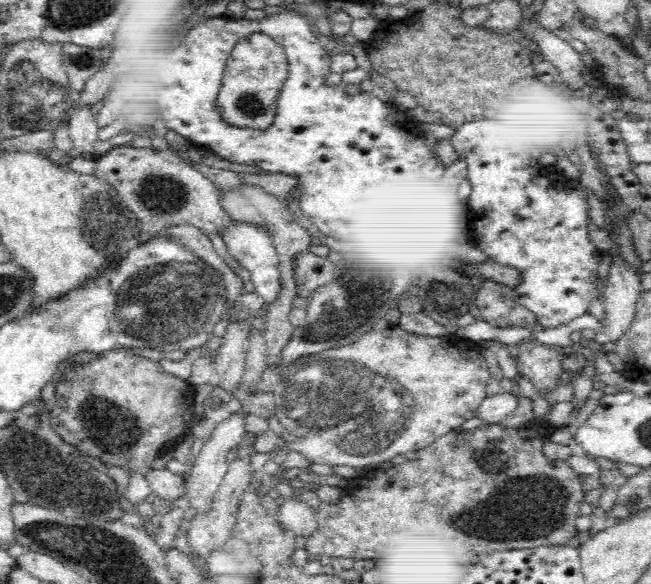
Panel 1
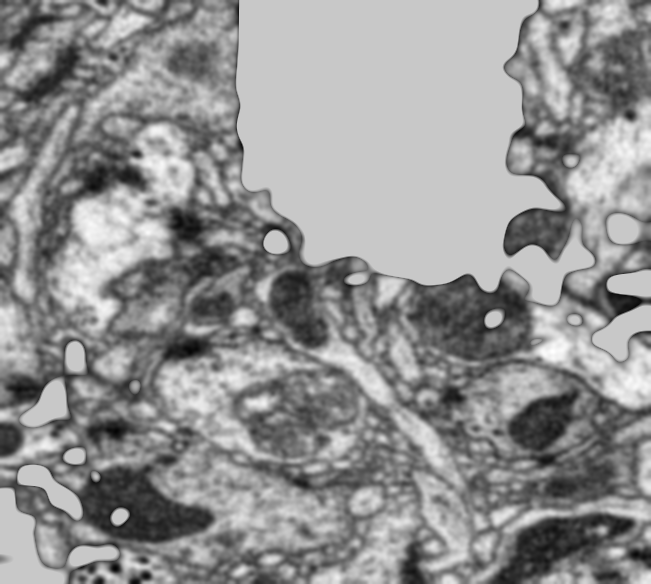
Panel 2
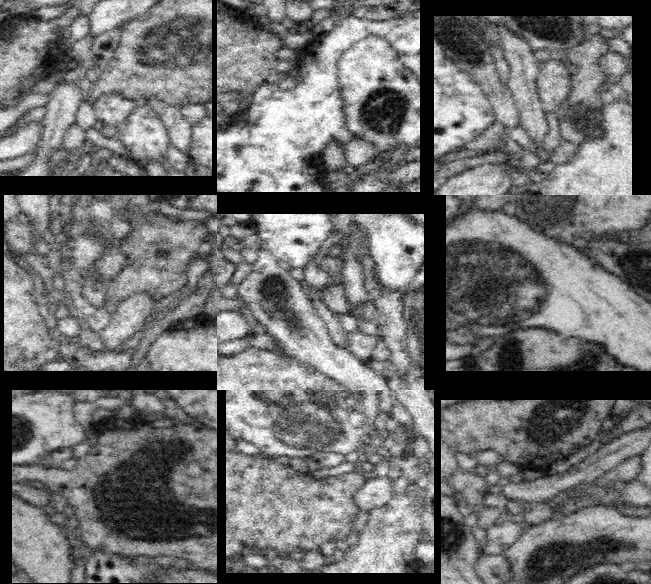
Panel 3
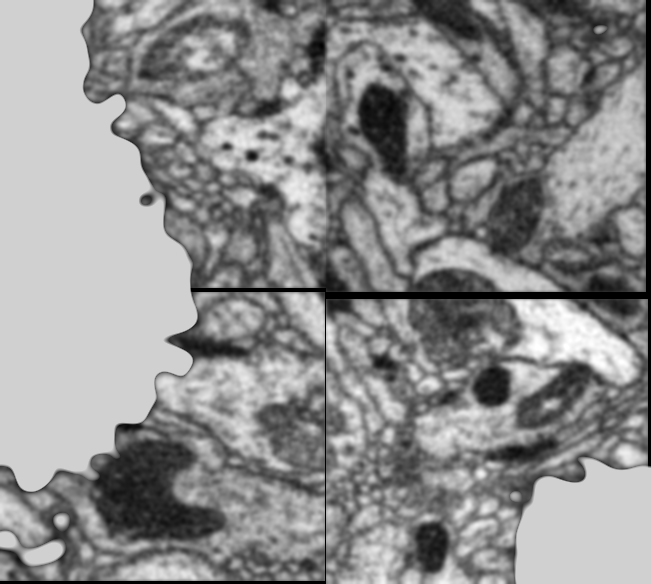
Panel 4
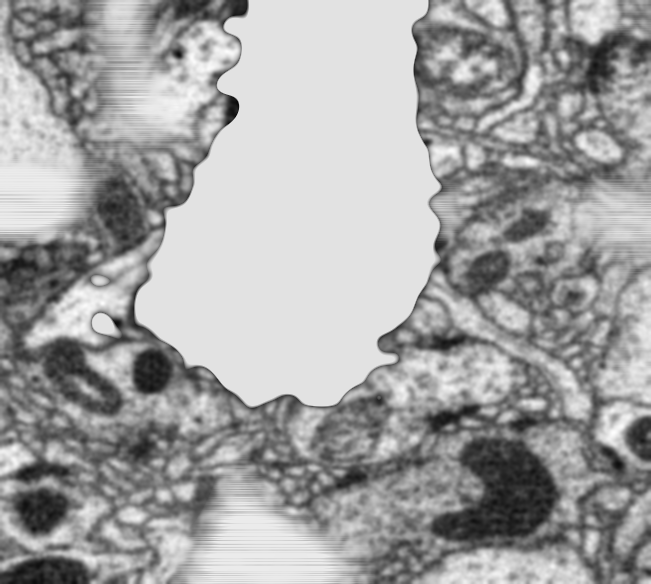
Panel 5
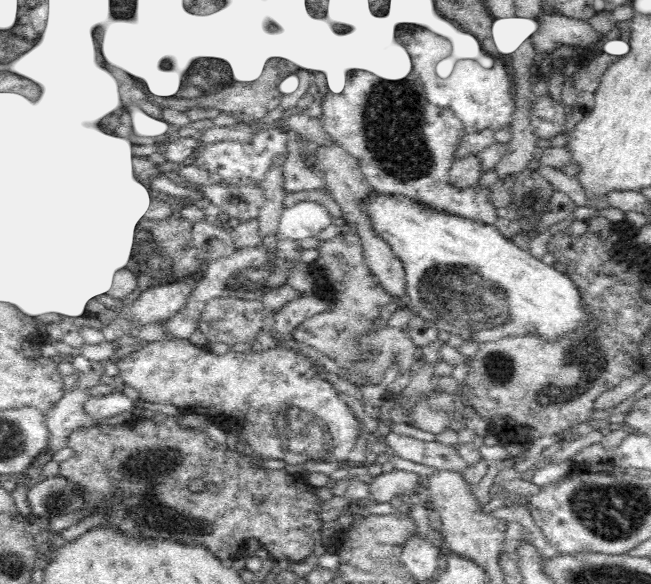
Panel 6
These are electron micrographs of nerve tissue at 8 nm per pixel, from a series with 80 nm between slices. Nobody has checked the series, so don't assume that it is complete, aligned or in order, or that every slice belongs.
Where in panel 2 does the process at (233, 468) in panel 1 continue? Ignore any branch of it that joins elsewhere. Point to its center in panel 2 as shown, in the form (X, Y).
(444, 511)

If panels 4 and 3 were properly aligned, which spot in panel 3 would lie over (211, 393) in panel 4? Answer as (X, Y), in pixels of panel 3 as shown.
(211, 365)

